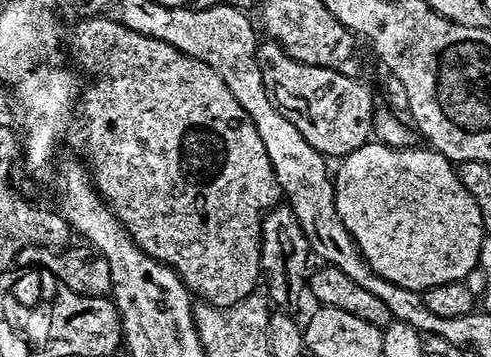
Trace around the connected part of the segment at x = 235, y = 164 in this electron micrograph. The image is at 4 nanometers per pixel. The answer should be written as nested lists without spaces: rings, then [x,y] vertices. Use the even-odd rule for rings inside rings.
[[[97,16],[95,18],[81,17],[79,21],[80,23],[78,23],[73,30],[70,30],[70,38],[72,34],[72,54],[76,57],[77,62],[75,62],[75,65],[79,67],[81,71],[84,69],[90,77],[97,77],[89,84],[89,86],[87,83],[87,85],[83,87],[82,101],[78,106],[78,114],[81,114],[81,116],[85,118],[84,154],[88,157],[86,166],[90,171],[93,186],[95,186],[96,190],[99,192],[100,197],[107,201],[108,207],[110,207],[116,214],[118,221],[124,225],[124,231],[126,231],[134,240],[134,244],[138,244],[138,248],[142,248],[142,252],[146,252],[154,260],[158,260],[162,264],[169,266],[169,268],[182,279],[184,287],[195,295],[197,299],[207,302],[209,306],[233,306],[234,304],[238,304],[244,298],[250,297],[250,295],[257,289],[258,283],[262,278],[262,271],[260,269],[260,233],[262,232],[264,218],[275,206],[281,205],[282,202],[281,189],[278,180],[275,178],[274,168],[271,167],[270,157],[266,154],[265,145],[262,144],[257,129],[254,128],[254,124],[251,123],[250,116],[242,110],[242,105],[238,104],[233,93],[228,89],[226,81],[222,80],[221,76],[218,76],[218,72],[216,72],[214,68],[208,67],[202,60],[194,59],[189,55],[183,54],[178,48],[172,47],[170,44],[164,43],[160,39],[154,39],[148,35],[143,35],[142,32],[131,31],[130,28],[124,27],[121,22],[116,21],[115,17],[112,16]]]

